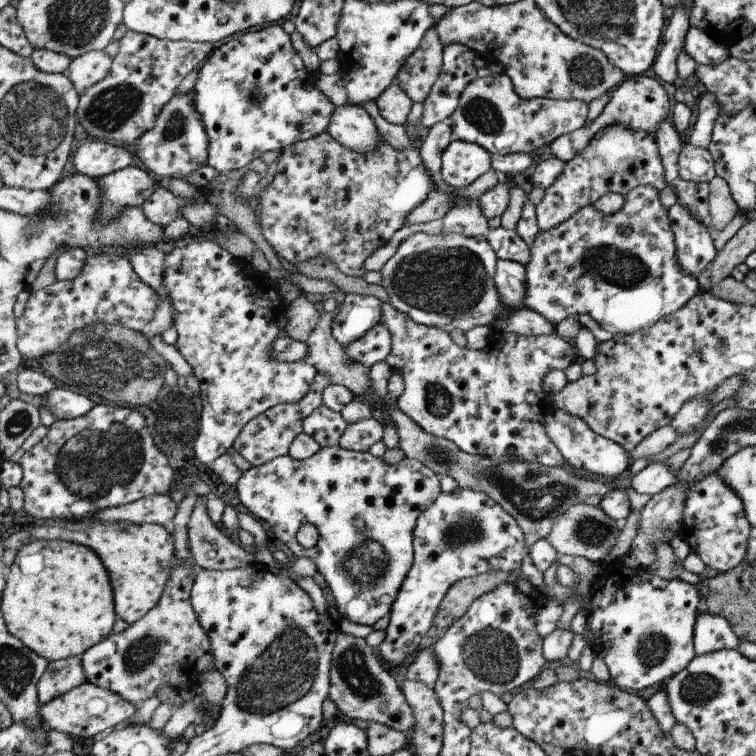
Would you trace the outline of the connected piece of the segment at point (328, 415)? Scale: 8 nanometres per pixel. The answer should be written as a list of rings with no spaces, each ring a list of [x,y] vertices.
[[[325,404],[304,420],[304,432],[317,440],[323,448],[339,445],[348,426],[342,413]]]

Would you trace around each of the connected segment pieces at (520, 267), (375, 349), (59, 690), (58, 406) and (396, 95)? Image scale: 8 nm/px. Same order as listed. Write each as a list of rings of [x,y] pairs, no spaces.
[[[500,260],[496,285],[500,295],[514,312],[524,306],[527,292],[526,266],[517,261]]]
[[[383,323],[371,328],[363,338],[348,344],[346,357],[352,363],[364,364],[371,368],[374,364],[387,360],[392,351],[392,334]]]
[[[81,656],[50,661],[50,666],[38,685],[40,704],[46,705],[87,682]]]
[[[55,387],[44,396],[44,406],[58,419],[76,419],[85,416],[96,404],[89,396],[65,388]]]
[[[395,81],[377,100],[381,116],[388,122],[405,125],[409,120],[409,112],[413,108],[413,101],[410,96]]]

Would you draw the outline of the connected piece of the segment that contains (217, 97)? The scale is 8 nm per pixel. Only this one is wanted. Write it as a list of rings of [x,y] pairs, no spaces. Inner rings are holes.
[[[279,24],[235,35],[217,46],[214,54],[199,68],[193,91],[195,106],[202,114],[203,124],[210,137],[208,164],[221,173],[241,170],[255,158],[263,156],[262,152],[283,151],[299,141],[327,133],[338,109],[309,80],[309,72],[301,56],[295,52],[290,34]]]

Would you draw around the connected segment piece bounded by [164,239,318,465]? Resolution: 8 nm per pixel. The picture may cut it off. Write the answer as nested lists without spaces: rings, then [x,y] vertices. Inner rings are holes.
[[[206,240],[201,242],[190,242],[183,248],[175,248],[165,259],[165,272],[164,283],[168,288],[170,299],[176,310],[174,326],[179,333],[177,344],[175,345],[182,353],[183,356],[189,361],[189,364],[193,367],[193,374],[200,383],[199,394],[204,404],[202,410],[202,423],[199,436],[196,440],[194,448],[196,457],[202,463],[212,465],[220,456],[230,451],[234,446],[235,441],[242,434],[246,426],[255,417],[262,415],[265,411],[269,411],[271,407],[281,403],[296,403],[303,400],[307,393],[310,391],[311,385],[314,383],[315,377],[318,374],[318,370],[314,367],[309,360],[299,361],[296,363],[286,363],[275,359],[272,356],[272,346],[275,339],[279,339],[283,332],[283,321],[286,317],[286,306],[283,303],[283,298],[279,294],[279,282],[277,280],[268,279],[265,274],[261,274],[250,263],[250,261],[244,261],[238,257],[233,256],[228,250],[225,250],[219,243],[214,244]]]

